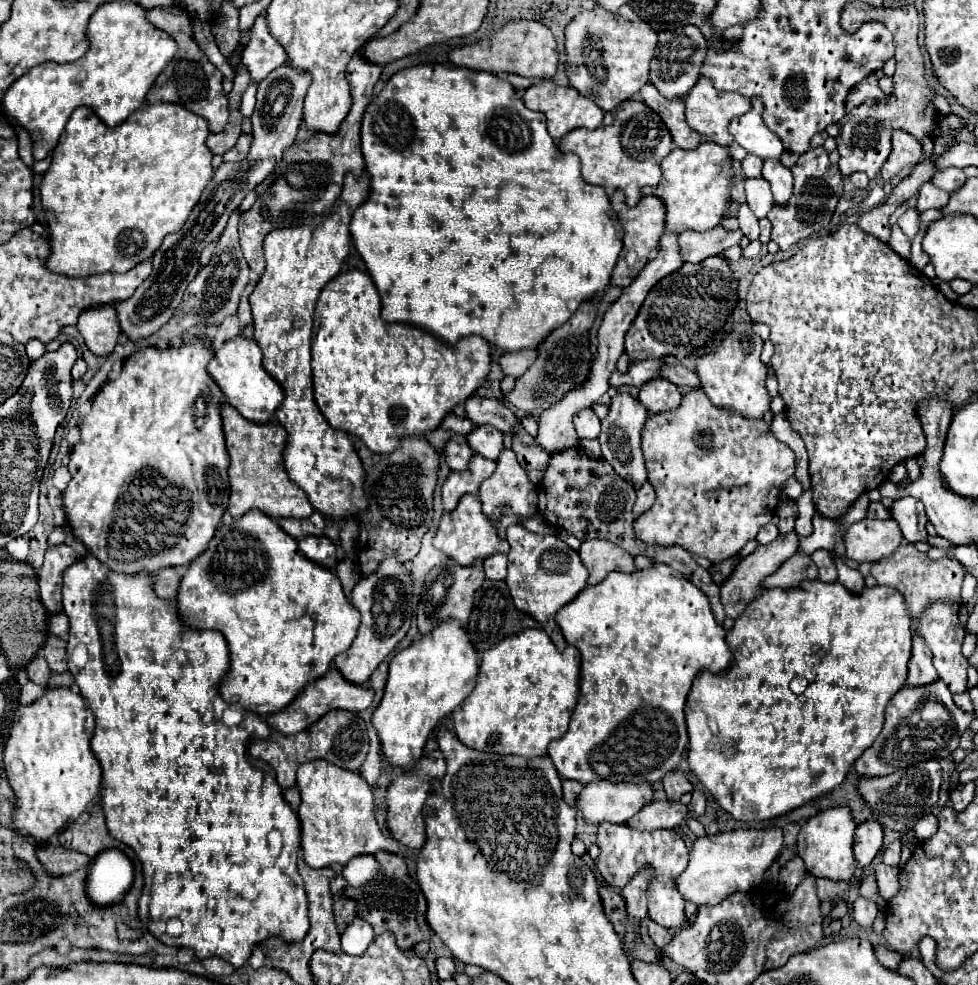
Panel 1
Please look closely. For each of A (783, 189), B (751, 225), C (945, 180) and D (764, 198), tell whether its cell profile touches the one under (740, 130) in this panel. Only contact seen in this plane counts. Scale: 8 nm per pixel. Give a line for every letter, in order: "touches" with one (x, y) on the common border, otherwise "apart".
A: touches (772, 158)
B: apart
C: apart
D: apart

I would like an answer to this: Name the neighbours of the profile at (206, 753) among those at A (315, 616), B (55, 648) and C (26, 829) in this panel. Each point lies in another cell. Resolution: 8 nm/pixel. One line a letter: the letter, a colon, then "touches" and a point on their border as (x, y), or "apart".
A: touches (228, 654)
B: touches (66, 649)
C: touches (91, 740)

